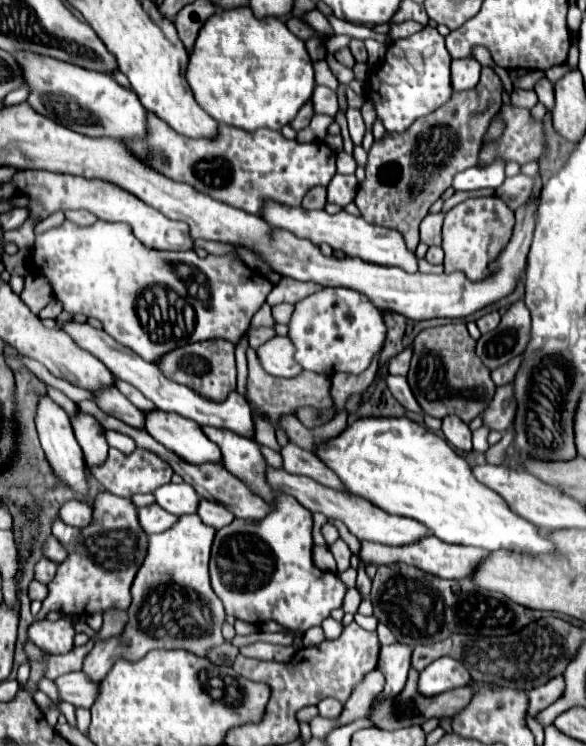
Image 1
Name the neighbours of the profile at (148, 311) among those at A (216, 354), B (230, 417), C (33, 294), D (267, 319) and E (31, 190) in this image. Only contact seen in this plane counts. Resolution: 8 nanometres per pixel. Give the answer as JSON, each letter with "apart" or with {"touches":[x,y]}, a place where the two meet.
{"A":{"touches":[197,341]},"B":{"touches":[127,347]},"C":{"touches":[48,281]},"D":{"touches":[255,313]},"E":{"touches":[139,239]}}

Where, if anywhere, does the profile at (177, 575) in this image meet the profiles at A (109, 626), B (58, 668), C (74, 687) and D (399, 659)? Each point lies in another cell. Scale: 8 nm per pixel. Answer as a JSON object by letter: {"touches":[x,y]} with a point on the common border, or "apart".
{"A":{"touches":[119,633]},"B":{"touches":[87,655]},"C":{"touches":[90,677]},"D":"apart"}

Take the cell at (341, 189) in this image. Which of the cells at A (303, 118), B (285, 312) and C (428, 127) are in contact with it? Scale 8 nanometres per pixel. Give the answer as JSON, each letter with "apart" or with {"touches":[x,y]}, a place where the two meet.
{"A":"apart","B":"apart","C":{"touches":[356,193]}}

